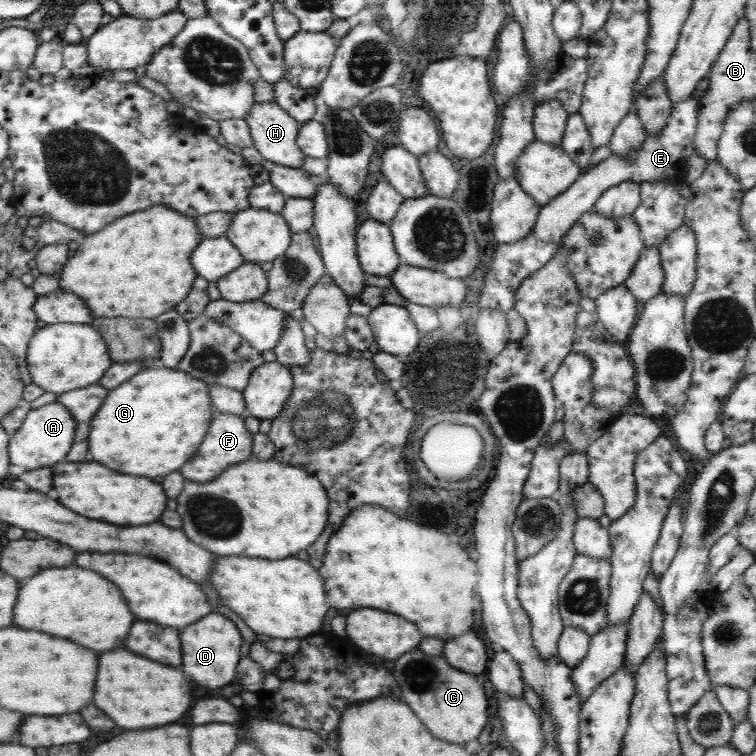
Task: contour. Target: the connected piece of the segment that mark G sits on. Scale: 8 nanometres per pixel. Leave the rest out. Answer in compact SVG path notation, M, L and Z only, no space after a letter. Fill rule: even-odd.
M145 368L110 389L103 406L90 420L89 458L124 474L166 476L192 458L208 434L213 413L208 385L203 380L177 368Z

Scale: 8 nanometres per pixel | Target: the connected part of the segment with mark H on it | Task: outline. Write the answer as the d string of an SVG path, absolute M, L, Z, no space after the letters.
M276 101L268 103L256 102L256 104L252 104L252 110L243 118L250 128L254 147L258 149L263 159L276 165L291 168L299 168L304 165L306 156L297 146L296 142L301 123L294 120Z

